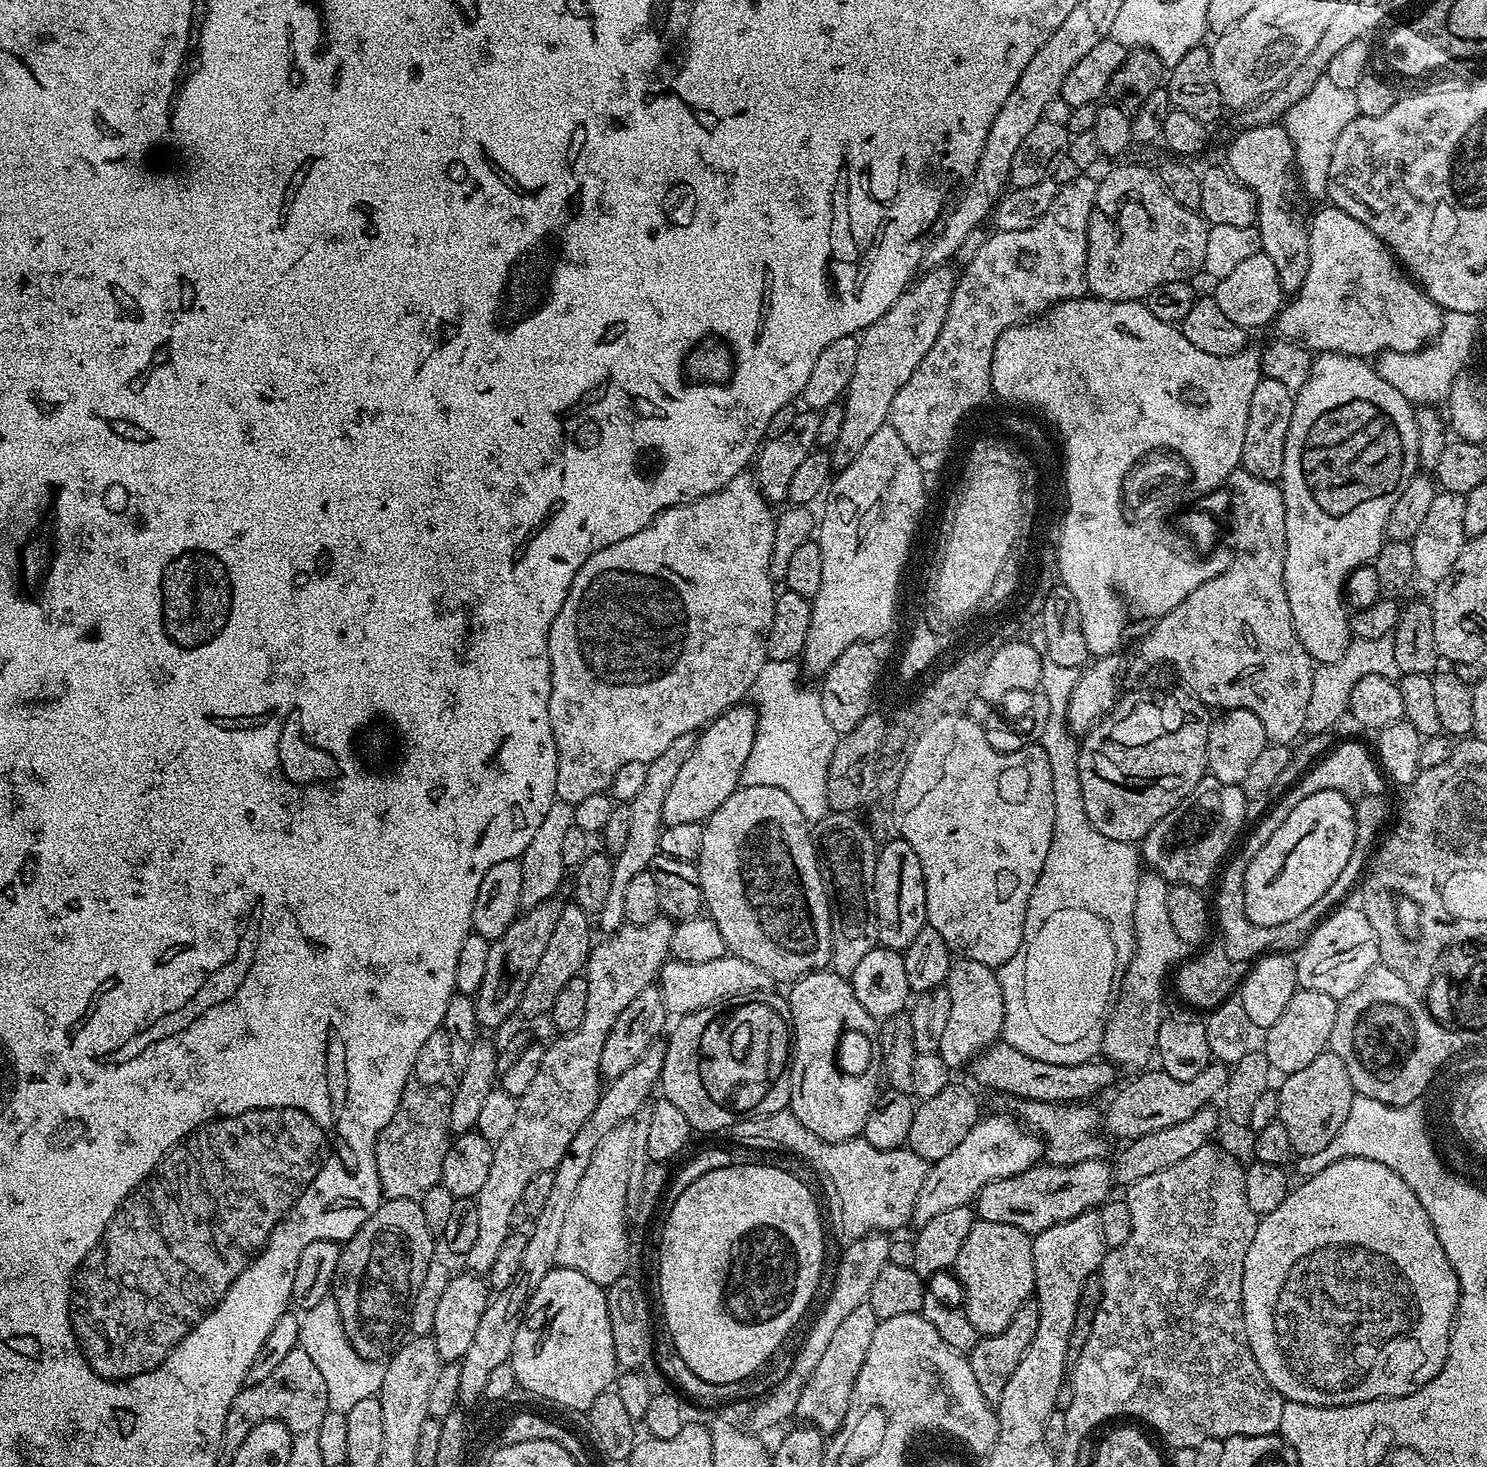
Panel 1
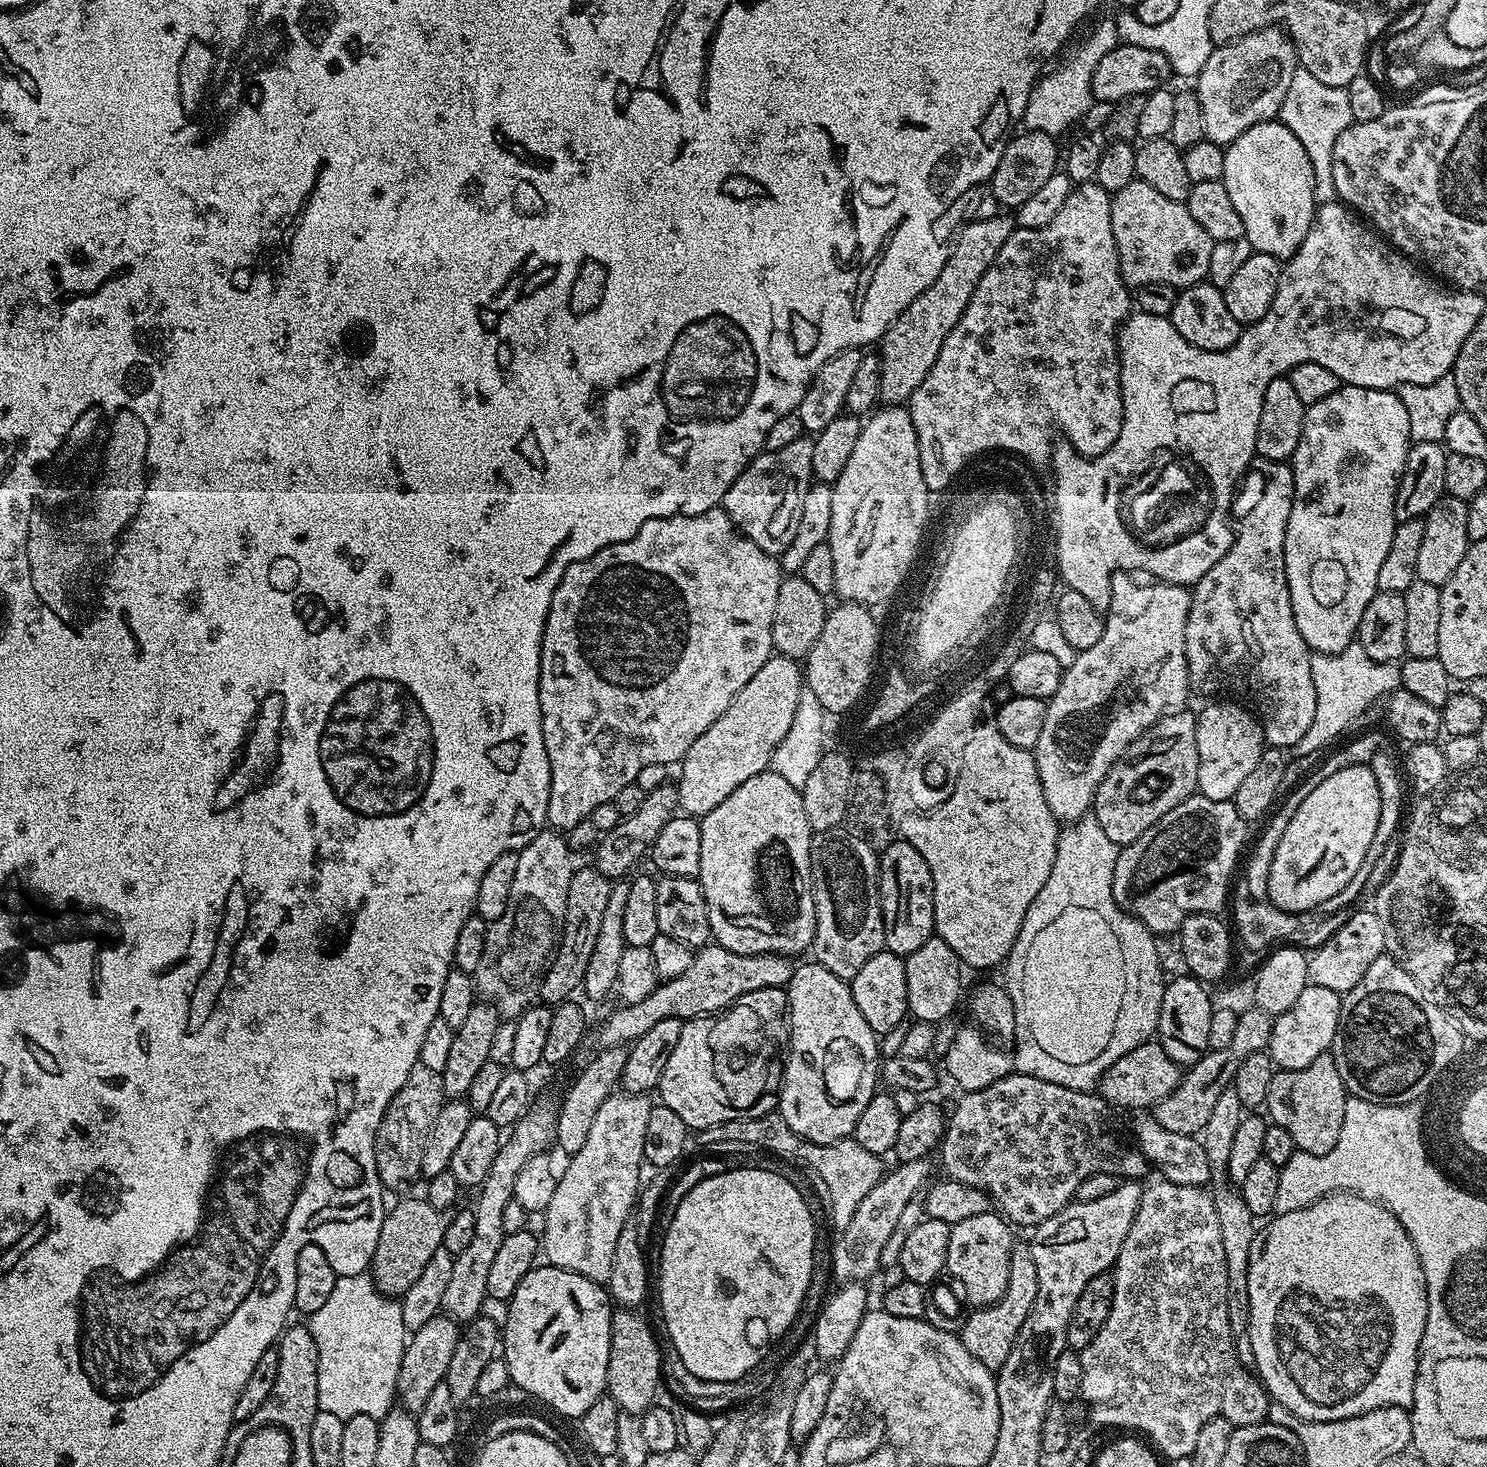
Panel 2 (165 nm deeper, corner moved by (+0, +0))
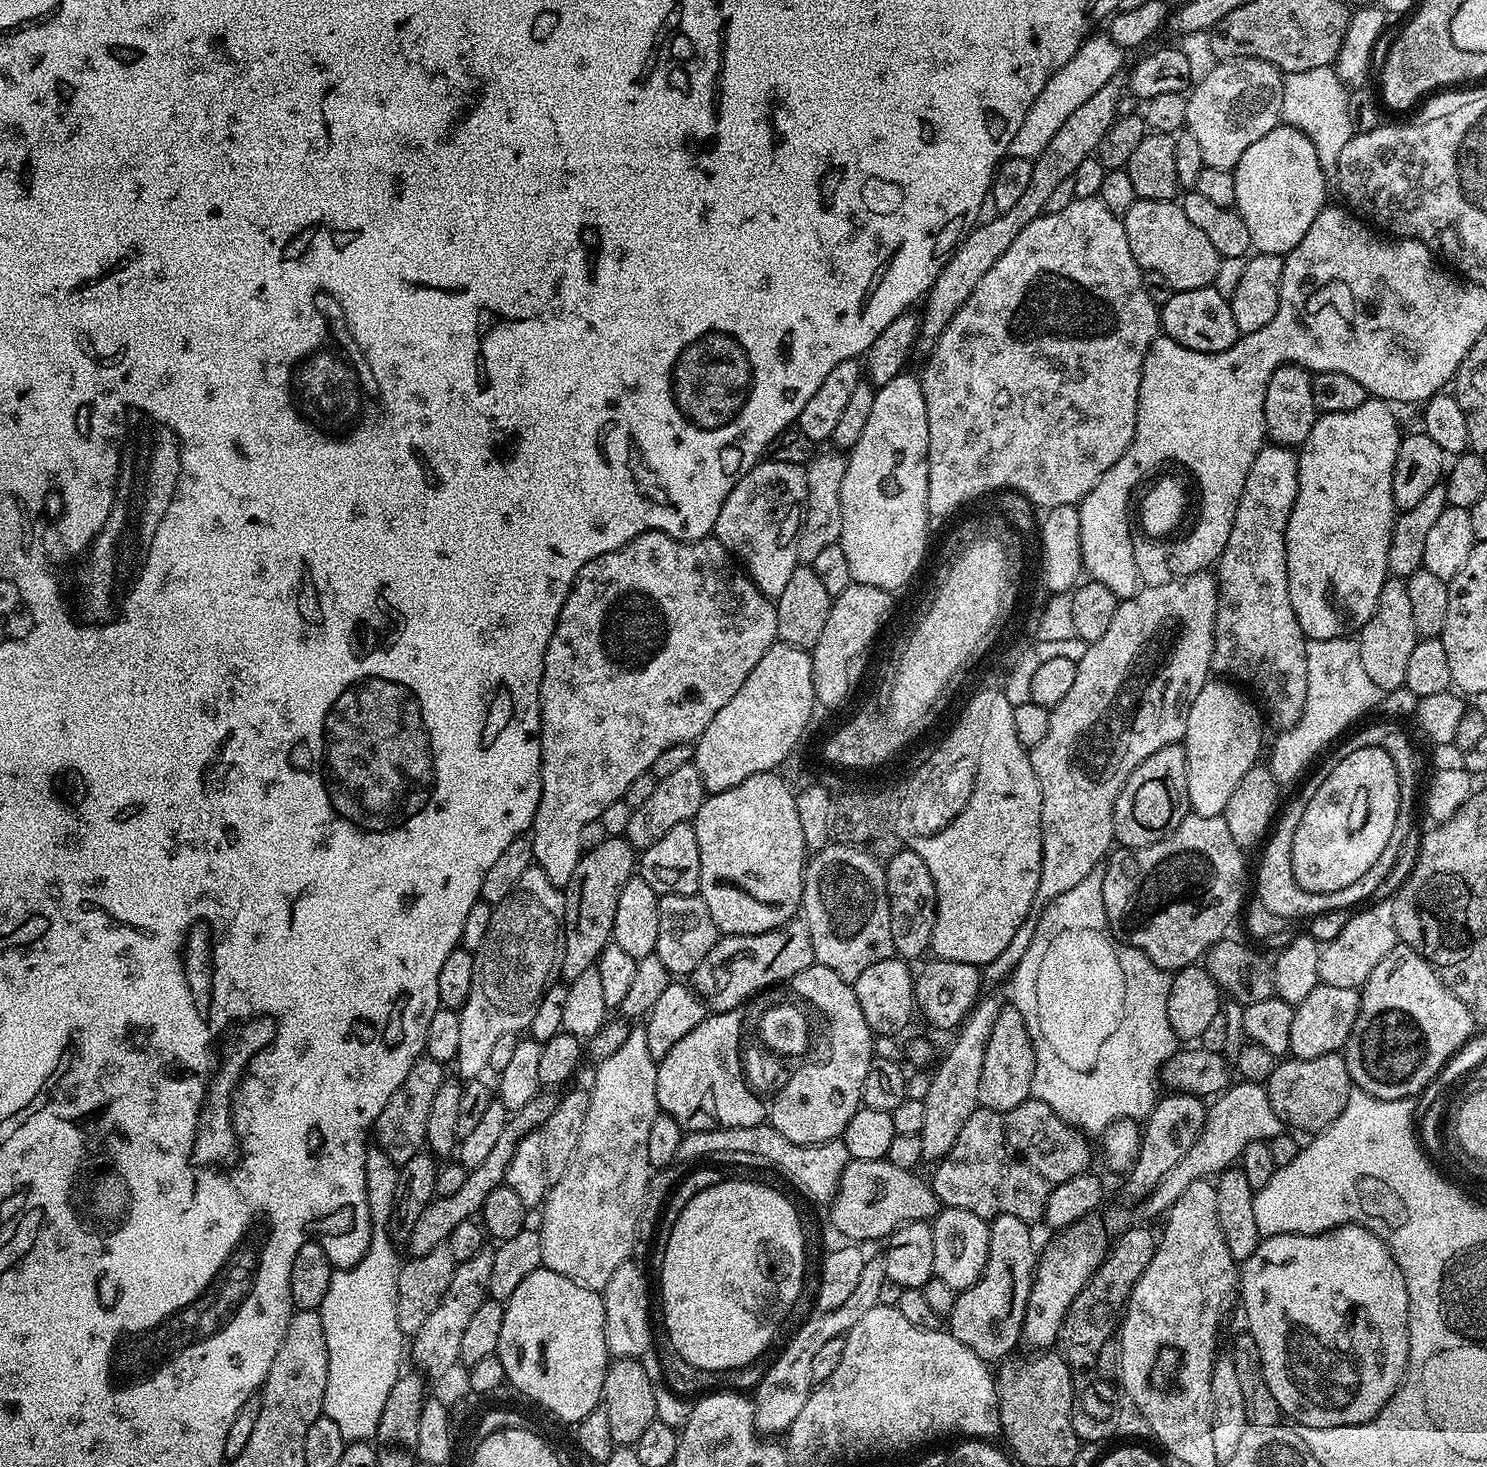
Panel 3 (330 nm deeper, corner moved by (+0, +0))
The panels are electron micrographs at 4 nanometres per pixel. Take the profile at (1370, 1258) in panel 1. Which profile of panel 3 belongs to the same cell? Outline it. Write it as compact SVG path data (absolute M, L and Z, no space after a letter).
M1359 1222L1343 1224L1340 1228L1332 1228L1329 1232L1319 1232L1317 1236L1299 1236L1298 1234L1278 1234L1265 1236L1260 1245L1250 1254L1250 1258L1242 1261L1238 1272L1238 1296L1244 1299L1242 1310L1249 1319L1248 1332L1257 1344L1261 1358L1261 1369L1264 1371L1265 1382L1270 1388L1281 1413L1289 1421L1297 1425L1305 1424L1311 1428L1329 1428L1330 1426L1346 1426L1361 1424L1374 1419L1384 1409L1384 1403L1396 1393L1396 1387L1404 1378L1408 1365L1408 1291L1406 1278L1400 1263L1392 1256L1388 1245L1365 1228Z

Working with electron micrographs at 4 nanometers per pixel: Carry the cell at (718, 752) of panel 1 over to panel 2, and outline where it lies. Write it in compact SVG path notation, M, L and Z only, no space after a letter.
M773 654L762 670L738 690L734 702L726 706L726 714L690 746L679 765L681 813L703 818L714 806L726 802L742 782L754 778L754 774L769 771L774 750L794 722L801 687L801 665L788 656Z

